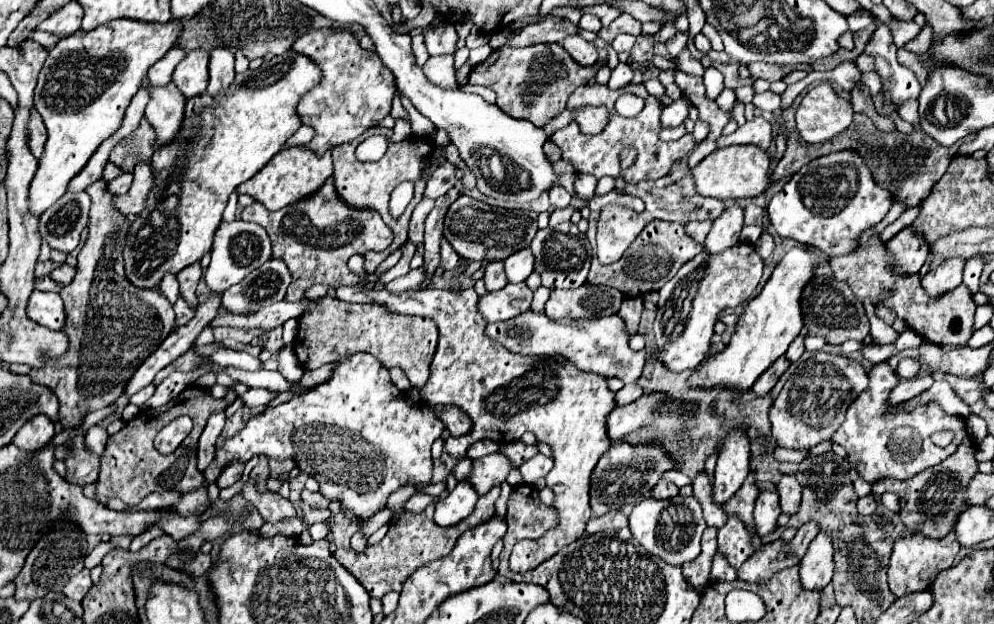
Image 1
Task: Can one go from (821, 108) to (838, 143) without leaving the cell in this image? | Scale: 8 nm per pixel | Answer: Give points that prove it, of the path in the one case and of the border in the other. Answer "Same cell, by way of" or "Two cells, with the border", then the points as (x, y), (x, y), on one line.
Two cells, with the border (797, 129), (797, 132), (799, 132), (805, 142), (826, 142), (847, 130), (853, 123), (856, 113)

